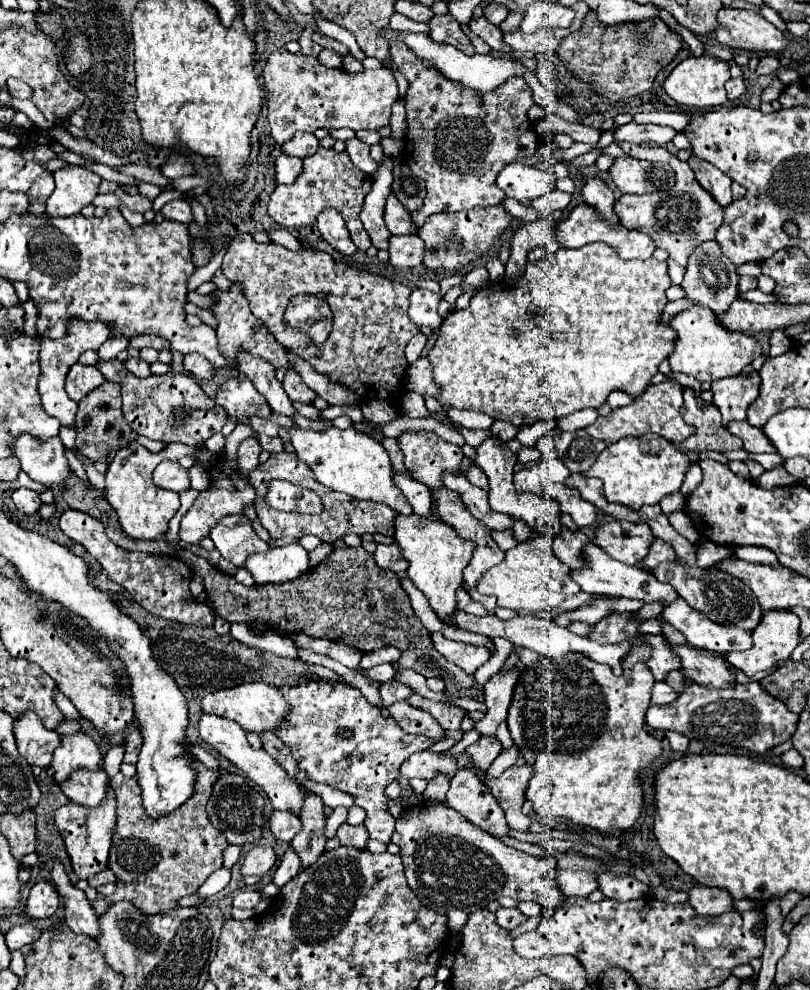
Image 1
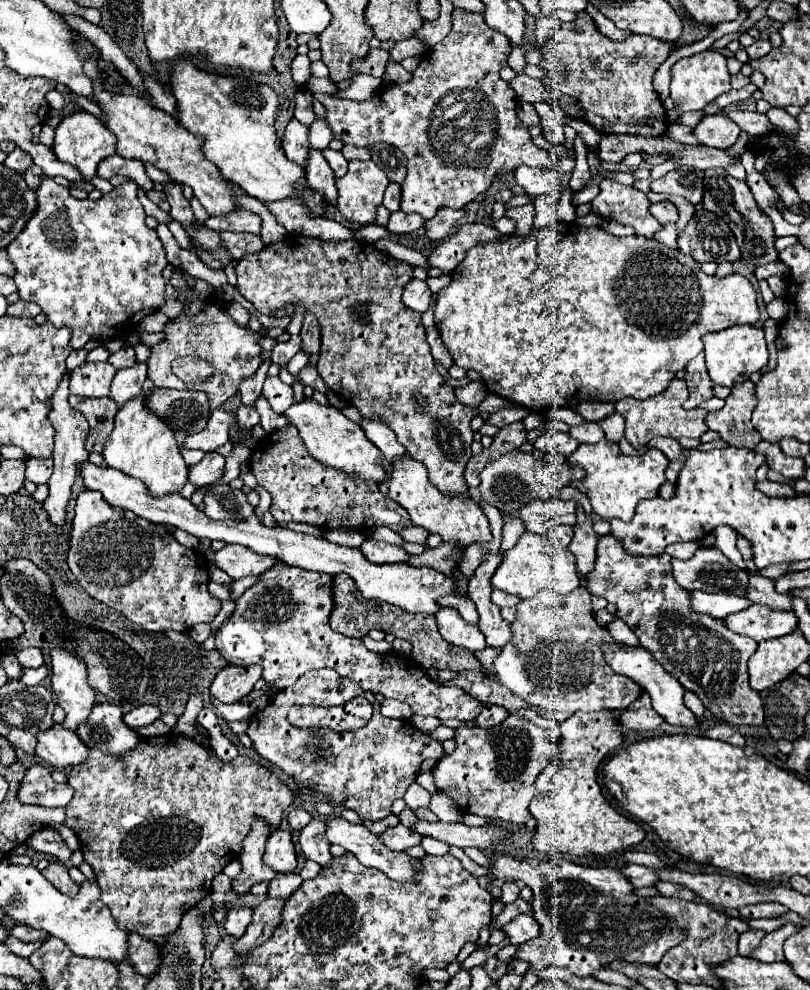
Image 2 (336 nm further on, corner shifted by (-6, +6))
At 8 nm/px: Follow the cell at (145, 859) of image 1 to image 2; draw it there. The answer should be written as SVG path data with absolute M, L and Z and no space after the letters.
M175 734L157 736L157 738L141 738L137 748L131 750L127 756L123 756L123 760L115 760L113 756L107 756L107 754L91 748L87 764L79 764L79 768L71 770L69 784L75 790L75 794L73 794L73 800L65 806L67 826L77 834L77 838L81 842L81 850L83 850L85 862L93 868L93 872L97 876L97 884L101 888L101 902L105 906L109 906L111 916L115 918L115 922L117 922L117 926L121 930L133 930L133 932L141 934L147 940L171 934L179 926L181 916L189 908L193 908L195 902L201 902L211 892L213 876L219 874L231 860L239 858L239 852L241 852L241 846L243 846L243 838L247 836L247 830L251 826L253 816L263 816L271 824L271 828L277 830L283 812L293 802L293 792L271 770L267 770L265 766L255 764L247 756L237 756L231 762L223 762L223 760L219 760L215 756L215 752L211 748L205 748L205 746L197 744L195 740L189 740L189 738L183 738L183 736L175 736Z

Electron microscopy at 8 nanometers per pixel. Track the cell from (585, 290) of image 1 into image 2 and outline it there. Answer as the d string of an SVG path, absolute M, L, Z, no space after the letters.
M555 220L551 226L535 230L525 236L505 236L495 244L483 244L481 248L471 248L465 260L453 270L453 282L443 288L437 296L435 306L435 320L439 322L439 336L447 350L451 352L457 366L465 370L475 370L483 376L483 384L487 392L497 394L513 404L519 404L531 412L549 414L551 408L569 408L577 402L619 402L625 396L633 398L651 398L661 394L667 384L675 378L679 370L685 370L687 362L693 360L703 344L701 336L707 332L719 332L735 324L757 324L759 320L759 306L757 306L757 292L753 284L741 274L729 274L727 278L707 276L699 270L699 264L691 260L691 256L663 248L663 244L655 242L653 238L647 240L643 236L613 236L597 226L581 228L577 224L567 224Z

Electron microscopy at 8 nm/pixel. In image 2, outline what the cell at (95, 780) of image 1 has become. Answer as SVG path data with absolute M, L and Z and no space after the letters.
M59 724L39 734L37 756L41 756L53 768L73 768L87 760L87 746L71 730L63 730Z

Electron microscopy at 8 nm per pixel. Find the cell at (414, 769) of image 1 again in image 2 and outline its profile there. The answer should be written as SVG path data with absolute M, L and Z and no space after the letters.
M507 716L503 724L487 730L461 726L455 730L455 750L431 772L439 792L451 796L463 812L527 824L531 820L529 802L537 792L533 782L557 754L559 738L559 730L539 728L521 716Z

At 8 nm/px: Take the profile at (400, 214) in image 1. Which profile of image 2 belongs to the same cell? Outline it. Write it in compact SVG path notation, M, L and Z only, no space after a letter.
M391 182L385 190L385 198L383 198L383 206L389 212L399 212L401 210L401 186Z

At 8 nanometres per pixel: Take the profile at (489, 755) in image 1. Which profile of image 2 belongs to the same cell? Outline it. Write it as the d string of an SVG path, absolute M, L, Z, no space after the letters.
M485 704L483 712L477 716L477 726L479 728L493 728L493 726L499 726L507 716L509 714L505 708L495 706L495 704Z

